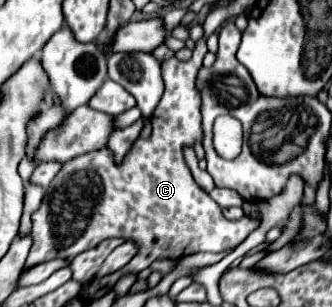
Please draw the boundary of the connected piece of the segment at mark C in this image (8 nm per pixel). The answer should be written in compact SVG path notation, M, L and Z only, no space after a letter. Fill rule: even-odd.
M200 40L196 42L192 60L180 62L178 58L170 58L162 62L166 90L152 114L152 136L148 140L138 138L120 164L112 160L108 148L102 148L98 152L82 154L62 166L48 186L42 206L32 214L34 244L22 272L54 258L72 258L90 250L92 244L100 244L102 238L134 240L140 252L138 260L132 260L132 264L136 264L140 272L146 268L148 224L158 224L152 232L152 246L154 256L160 258L224 252L236 248L258 228L258 220L252 216L242 216L242 220L236 222L226 220L222 208L218 208L218 204L194 182L184 160L184 148L194 146L202 138L202 100L198 96L196 76L206 52L206 40Z

